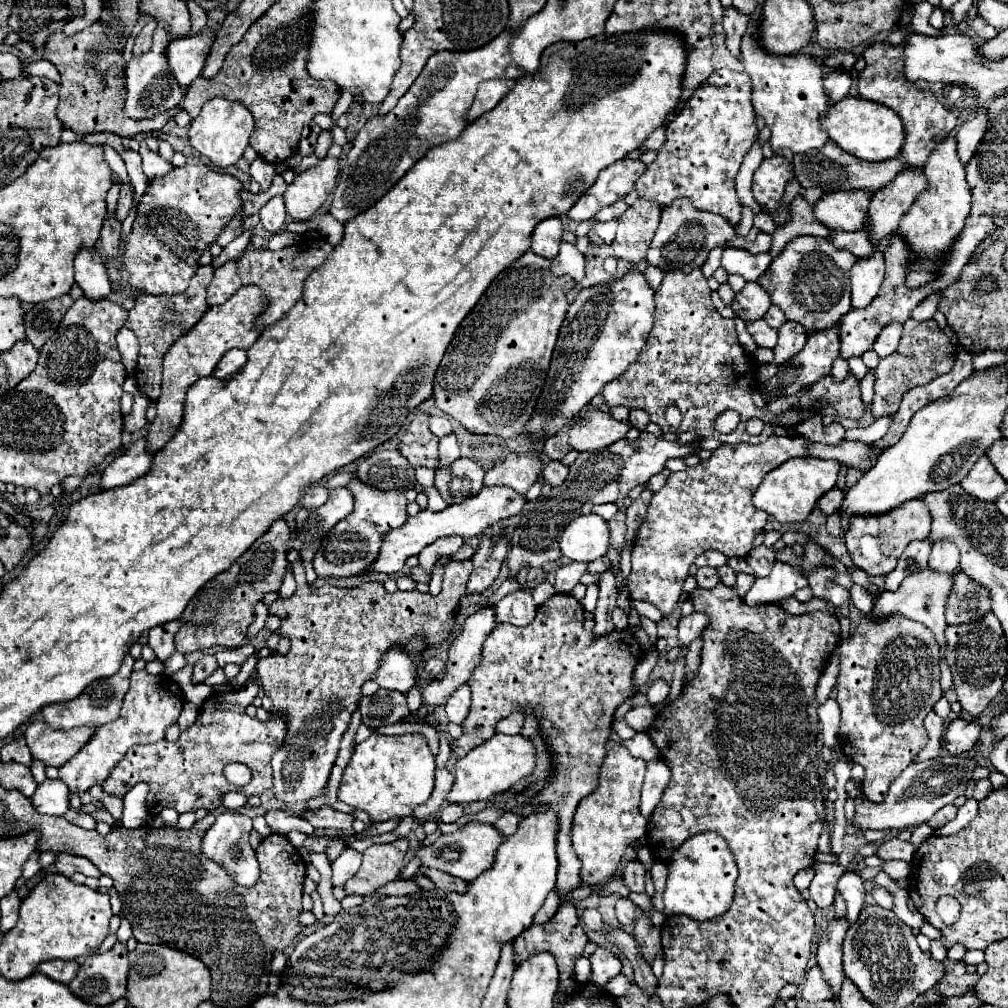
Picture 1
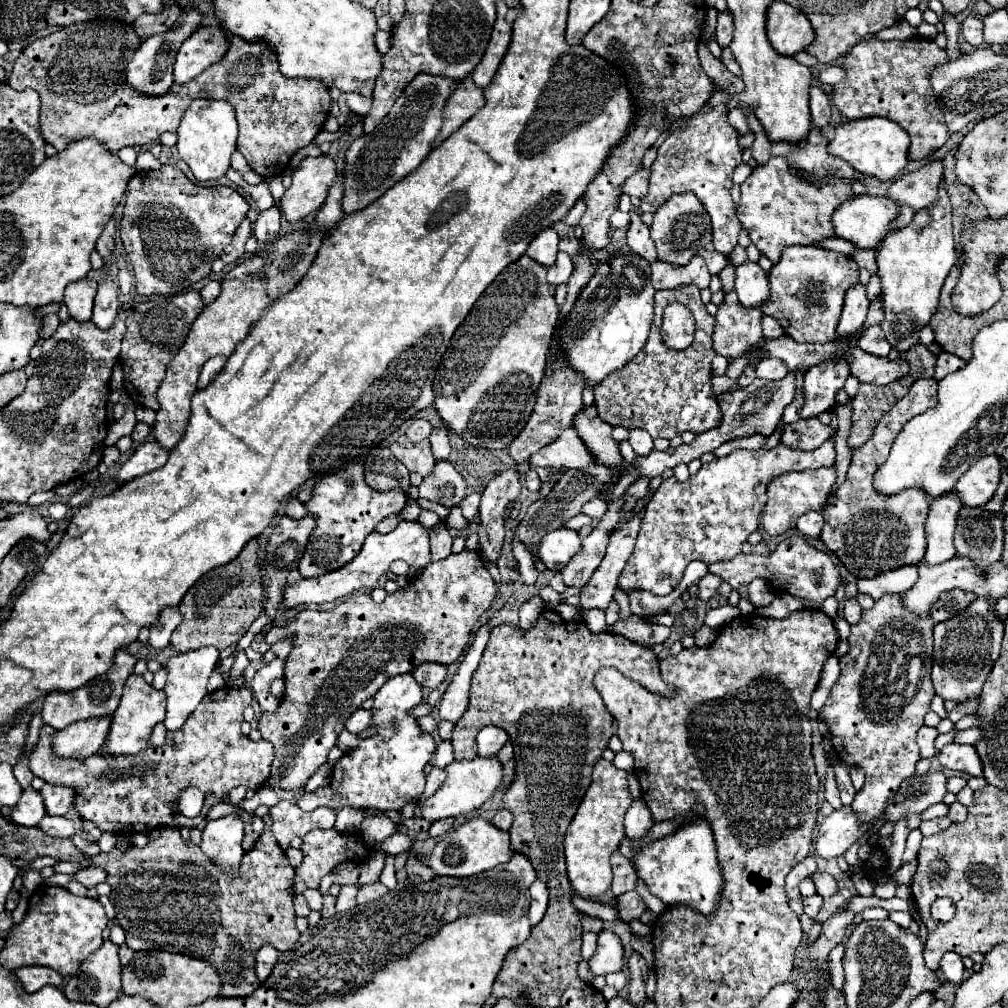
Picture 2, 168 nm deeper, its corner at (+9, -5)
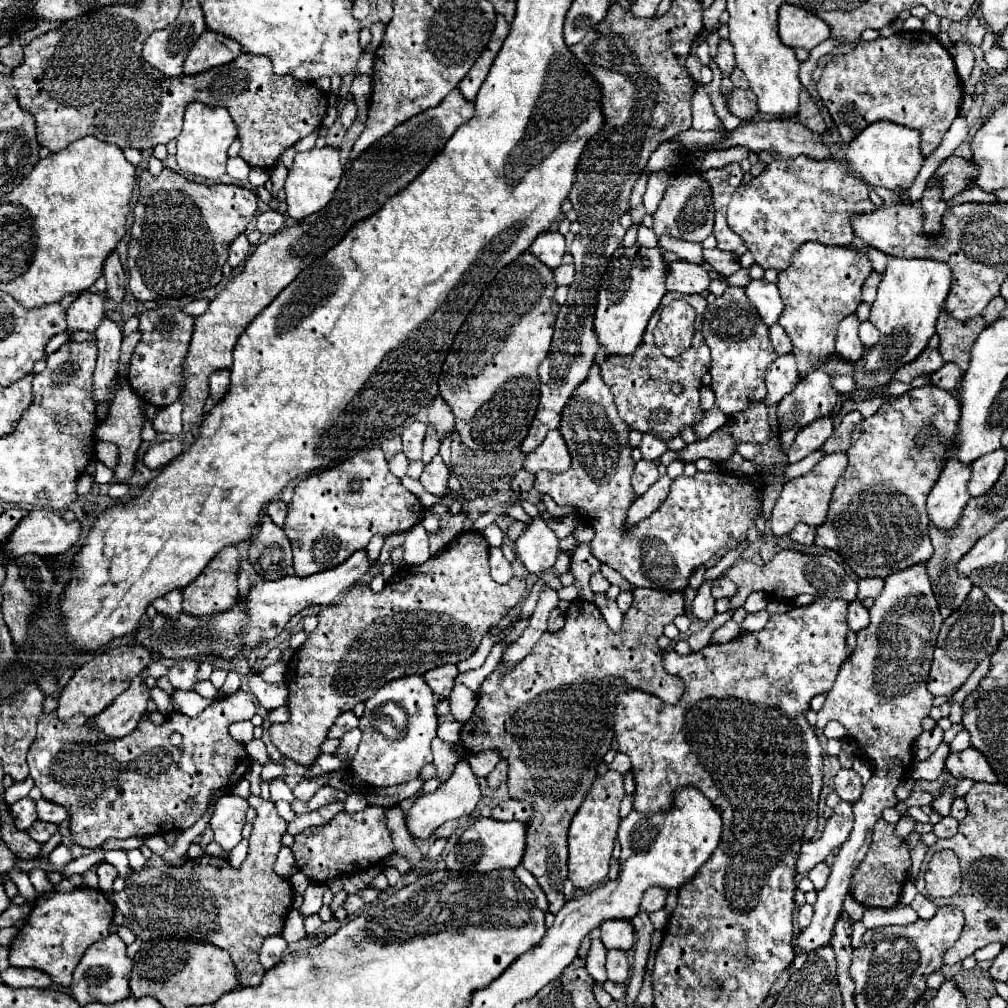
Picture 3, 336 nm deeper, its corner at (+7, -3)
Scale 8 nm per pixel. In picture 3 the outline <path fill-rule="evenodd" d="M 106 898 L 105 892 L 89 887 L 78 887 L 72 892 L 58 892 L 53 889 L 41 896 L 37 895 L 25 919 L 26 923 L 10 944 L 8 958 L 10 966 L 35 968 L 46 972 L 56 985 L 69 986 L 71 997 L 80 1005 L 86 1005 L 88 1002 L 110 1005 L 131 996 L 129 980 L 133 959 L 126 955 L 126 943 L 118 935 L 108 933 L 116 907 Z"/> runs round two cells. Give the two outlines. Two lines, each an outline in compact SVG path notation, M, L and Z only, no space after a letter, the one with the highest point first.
M78 887L72 892L58 892L54 889L51 892L37 895L35 903L32 904L31 911L20 932L14 937L14 942L9 947L9 963L13 967L35 968L46 972L56 985L62 987L69 986L72 982L73 972L79 964L86 949L98 941L106 939L109 935L110 925L113 923L115 915L115 905L105 896L105 892L100 889L89 887Z
M113 933L86 949L73 972L72 982L69 985L72 992L71 997L75 998L78 1004L86 1005L88 1002L98 1002L110 1005L131 996L129 980L133 959L126 955L126 948L126 943Z

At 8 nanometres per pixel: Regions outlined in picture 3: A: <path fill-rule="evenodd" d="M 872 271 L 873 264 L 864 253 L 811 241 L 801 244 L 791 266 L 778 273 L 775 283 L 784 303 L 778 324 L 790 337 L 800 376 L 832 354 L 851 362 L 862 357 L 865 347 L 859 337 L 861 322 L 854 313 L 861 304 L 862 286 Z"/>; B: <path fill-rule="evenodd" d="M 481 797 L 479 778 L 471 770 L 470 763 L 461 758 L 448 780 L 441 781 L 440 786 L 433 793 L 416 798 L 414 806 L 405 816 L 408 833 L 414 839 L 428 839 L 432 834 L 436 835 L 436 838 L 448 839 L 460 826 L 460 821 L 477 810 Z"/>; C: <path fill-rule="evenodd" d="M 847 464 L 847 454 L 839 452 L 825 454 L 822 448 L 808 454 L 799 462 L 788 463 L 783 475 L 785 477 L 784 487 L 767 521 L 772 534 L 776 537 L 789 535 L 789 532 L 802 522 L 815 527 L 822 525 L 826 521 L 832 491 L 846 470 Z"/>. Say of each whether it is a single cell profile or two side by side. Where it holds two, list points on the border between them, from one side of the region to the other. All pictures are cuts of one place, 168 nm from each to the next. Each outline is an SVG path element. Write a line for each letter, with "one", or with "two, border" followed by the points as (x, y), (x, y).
A: two, border (853, 313), (846, 315), (837, 325), (834, 337), (835, 353)
B: two, border (460, 820), (456, 818), (447, 820), (433, 833)
C: two, border (825, 455), (806, 473), (785, 481)

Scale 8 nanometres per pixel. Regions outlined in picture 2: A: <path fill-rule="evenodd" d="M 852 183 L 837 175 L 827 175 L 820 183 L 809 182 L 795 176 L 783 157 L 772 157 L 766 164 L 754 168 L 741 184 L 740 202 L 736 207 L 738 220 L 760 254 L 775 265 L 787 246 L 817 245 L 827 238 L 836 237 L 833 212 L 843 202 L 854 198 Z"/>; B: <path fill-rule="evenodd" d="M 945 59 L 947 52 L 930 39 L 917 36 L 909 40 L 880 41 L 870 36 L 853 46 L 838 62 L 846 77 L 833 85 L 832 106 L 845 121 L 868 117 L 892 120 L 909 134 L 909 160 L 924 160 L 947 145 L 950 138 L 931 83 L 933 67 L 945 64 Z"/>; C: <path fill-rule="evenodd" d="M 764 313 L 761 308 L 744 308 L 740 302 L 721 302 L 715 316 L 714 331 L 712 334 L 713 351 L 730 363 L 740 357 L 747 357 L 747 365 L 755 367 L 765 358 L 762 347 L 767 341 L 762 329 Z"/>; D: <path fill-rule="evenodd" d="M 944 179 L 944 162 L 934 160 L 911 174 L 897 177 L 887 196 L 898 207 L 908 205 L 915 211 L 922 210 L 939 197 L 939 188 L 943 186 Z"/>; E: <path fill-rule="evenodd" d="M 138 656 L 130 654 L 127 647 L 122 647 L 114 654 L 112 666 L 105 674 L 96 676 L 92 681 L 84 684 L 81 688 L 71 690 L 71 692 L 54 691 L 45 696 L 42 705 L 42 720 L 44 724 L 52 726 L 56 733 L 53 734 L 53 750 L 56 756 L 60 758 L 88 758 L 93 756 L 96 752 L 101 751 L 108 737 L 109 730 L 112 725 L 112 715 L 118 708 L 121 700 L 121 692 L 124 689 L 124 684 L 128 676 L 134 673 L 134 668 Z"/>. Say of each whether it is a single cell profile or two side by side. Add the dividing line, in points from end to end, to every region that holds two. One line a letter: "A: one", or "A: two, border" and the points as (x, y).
A: one
B: one
C: one
D: one
E: two, border (111, 716), (103, 715), (81, 719), (56, 731)

